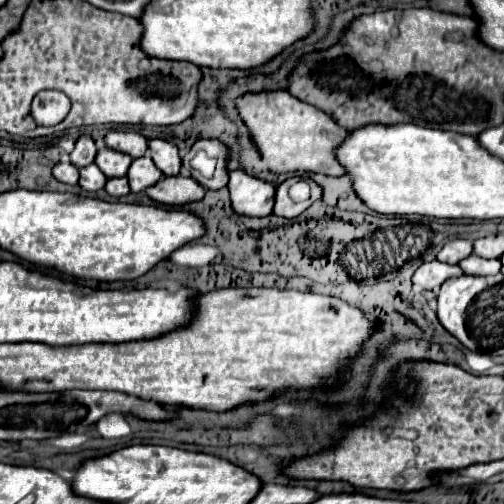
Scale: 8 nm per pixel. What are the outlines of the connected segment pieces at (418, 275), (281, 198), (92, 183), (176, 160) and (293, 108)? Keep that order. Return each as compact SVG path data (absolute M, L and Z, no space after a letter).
M432 260L432 262L422 264L414 272L412 284L414 284L414 290L418 290L418 292L422 292L422 290L434 290L436 292L442 286L444 280L454 278L454 276L460 276L460 274L462 274L460 266L450 266L450 264Z
M290 180L282 182L278 188L276 188L276 204L274 204L274 214L276 216L282 216L282 218L296 218L298 214L302 214L314 200L320 198L320 186L312 184L312 194L306 202L292 202L288 198L288 188L290 188Z
M90 164L90 166L84 166L82 170L80 170L80 186L84 188L84 190L88 190L88 192L96 192L96 190L100 190L100 188L104 188L104 184L106 184L106 176L100 172L100 168L96 166L96 164Z
M150 140L148 142L150 156L154 164L164 172L164 176L178 176L182 168L182 160L178 148L166 140Z
M286 90L248 92L238 98L236 112L246 124L250 138L270 172L318 172L328 176L344 174L344 168L340 168L340 164L336 164L336 158L332 158L332 150L336 144L340 144L340 140L344 140L348 132L340 128L330 116L312 108L310 104L296 100Z

